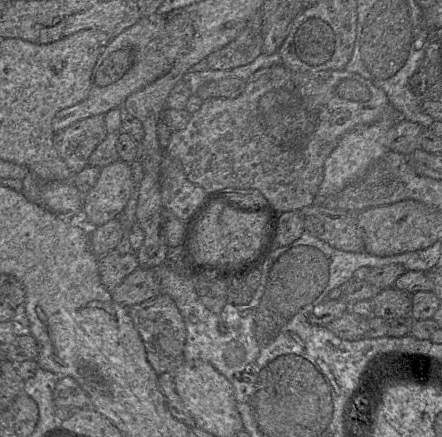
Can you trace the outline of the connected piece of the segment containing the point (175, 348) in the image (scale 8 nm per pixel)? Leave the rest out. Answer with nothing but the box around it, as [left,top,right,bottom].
[128,294,186,376]

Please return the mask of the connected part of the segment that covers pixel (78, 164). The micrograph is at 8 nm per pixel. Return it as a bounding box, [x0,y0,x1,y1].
[54,115,107,175]

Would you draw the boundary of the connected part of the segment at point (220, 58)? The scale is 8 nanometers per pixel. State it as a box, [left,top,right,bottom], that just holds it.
[206,8,263,70]

